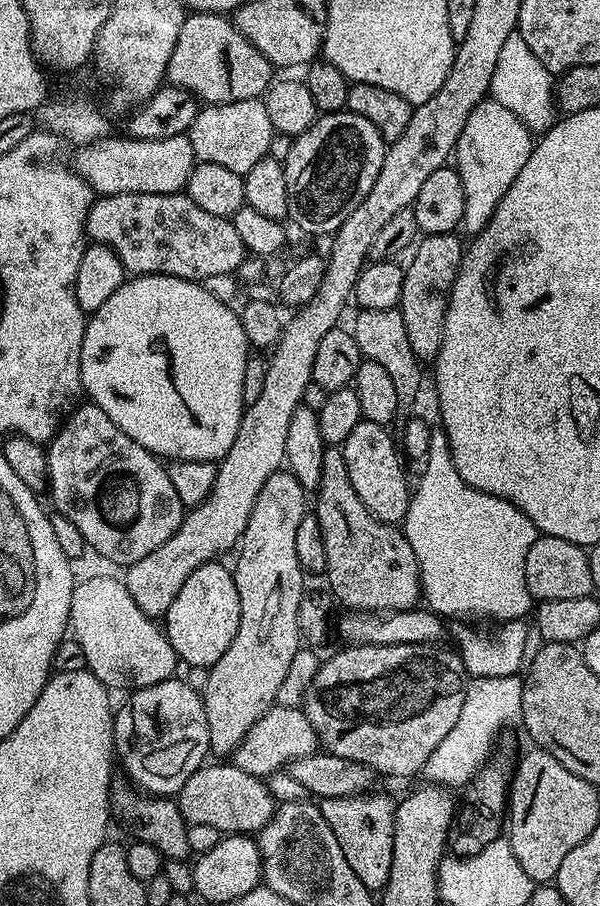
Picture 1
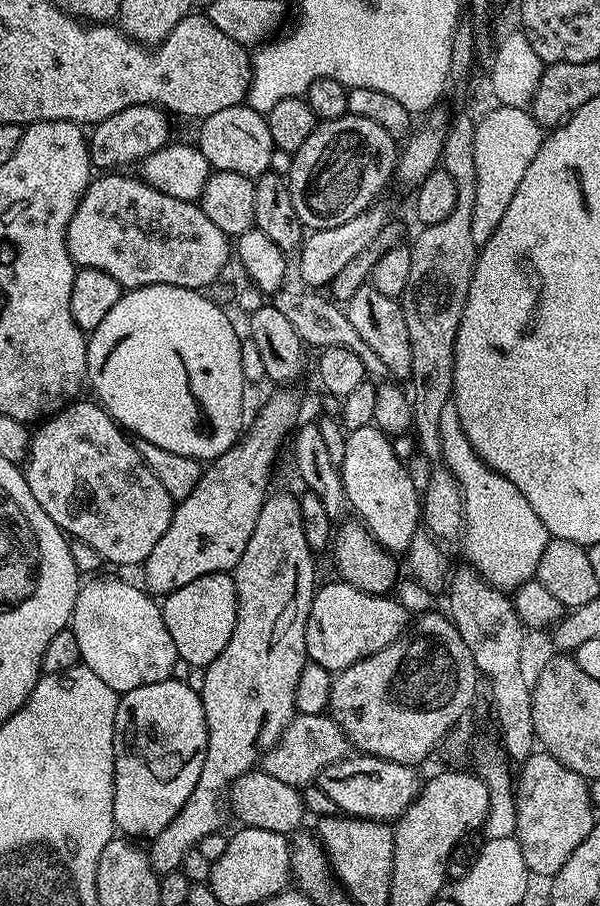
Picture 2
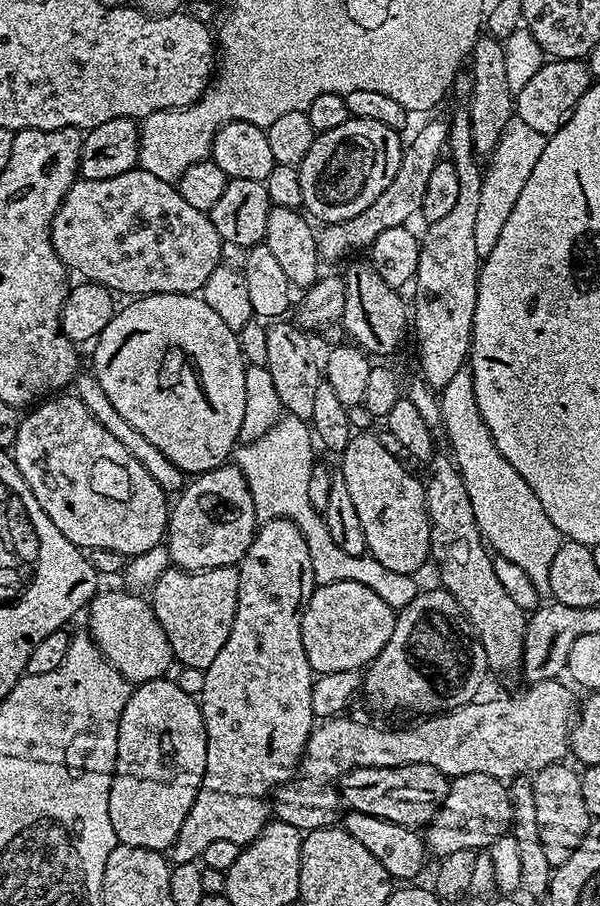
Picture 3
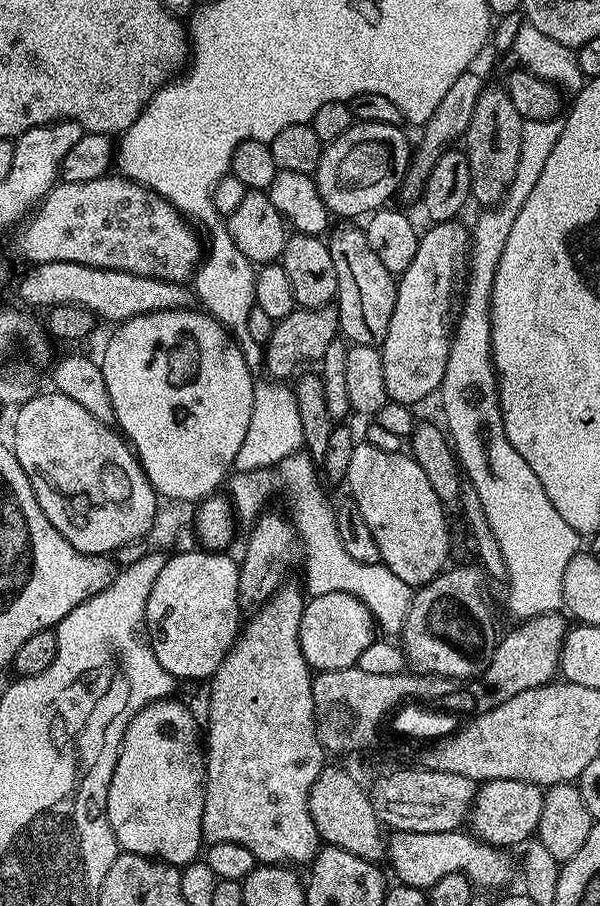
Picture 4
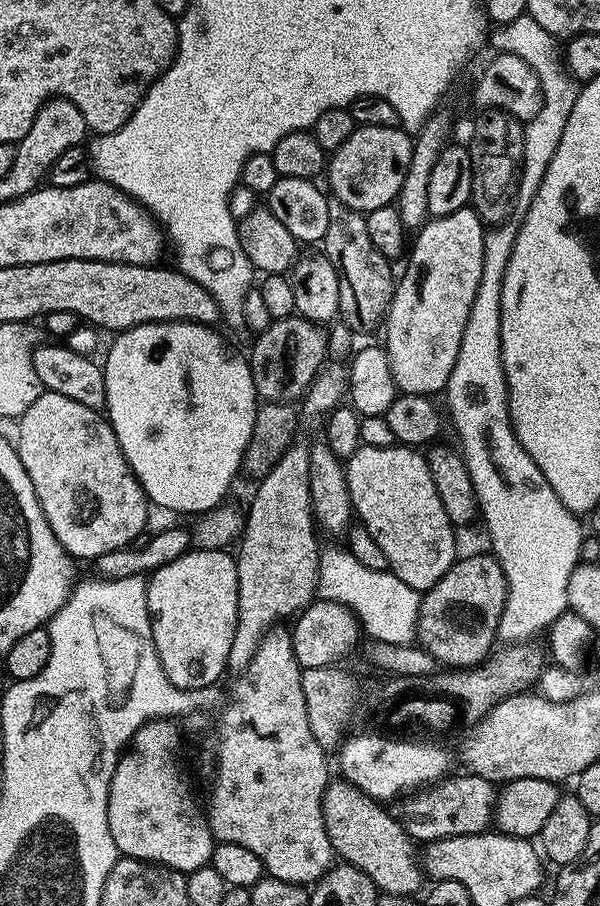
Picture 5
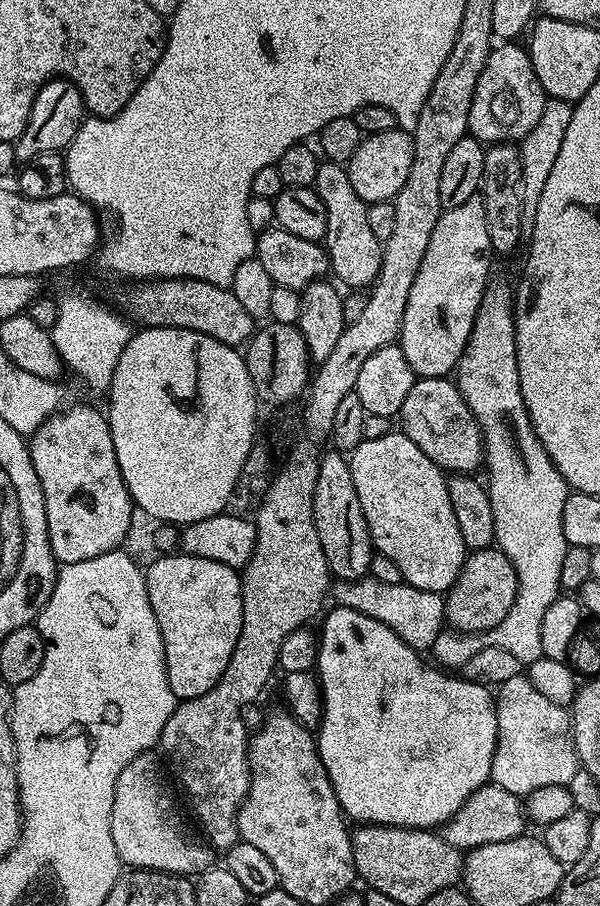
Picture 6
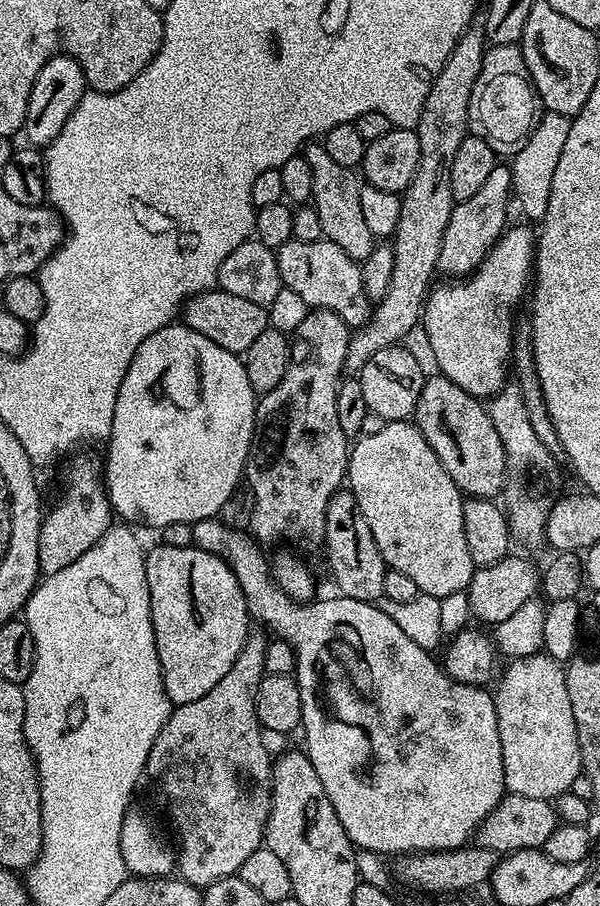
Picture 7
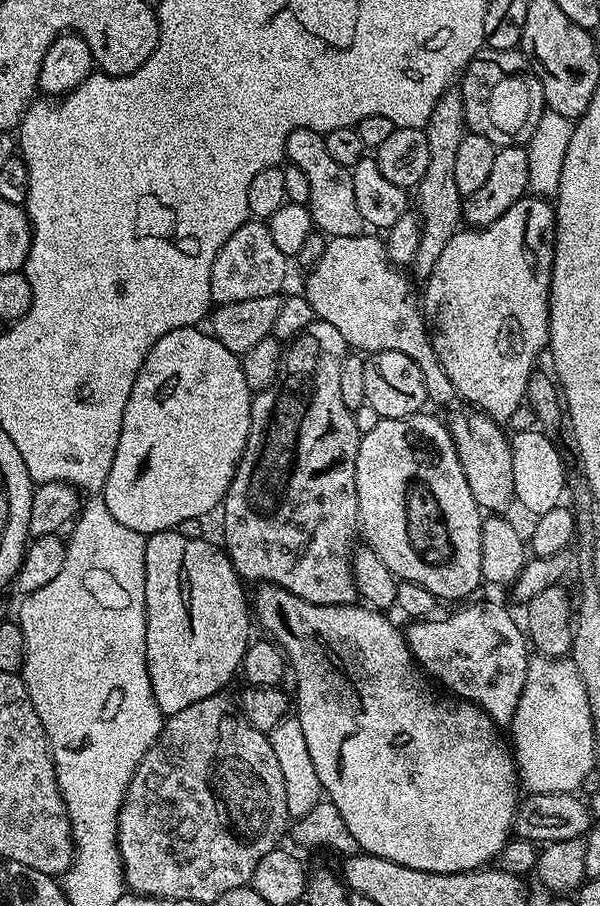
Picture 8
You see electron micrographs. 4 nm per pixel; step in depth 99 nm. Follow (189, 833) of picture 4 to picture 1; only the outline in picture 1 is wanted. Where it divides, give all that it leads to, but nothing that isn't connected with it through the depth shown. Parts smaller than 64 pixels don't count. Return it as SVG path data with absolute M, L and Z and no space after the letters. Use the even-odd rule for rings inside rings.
M180 678L158 682L157 685L135 689L128 704L124 704L114 716L114 752L118 764L124 767L123 775L131 780L141 792L149 796L175 797L182 790L186 778L203 768L210 756L208 743L208 719L201 693L196 692Z

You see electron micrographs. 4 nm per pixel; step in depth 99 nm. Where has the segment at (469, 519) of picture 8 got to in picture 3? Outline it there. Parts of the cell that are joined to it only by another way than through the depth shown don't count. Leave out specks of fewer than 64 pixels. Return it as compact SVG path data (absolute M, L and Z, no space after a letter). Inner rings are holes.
M353 435L352 442L339 457L339 475L350 490L350 498L358 509L358 522L362 522L362 531L368 543L367 555L374 557L386 570L407 576L419 573L419 568L429 563L430 522L426 510L424 484L416 476L404 469L404 460L390 454L382 446L379 435Z

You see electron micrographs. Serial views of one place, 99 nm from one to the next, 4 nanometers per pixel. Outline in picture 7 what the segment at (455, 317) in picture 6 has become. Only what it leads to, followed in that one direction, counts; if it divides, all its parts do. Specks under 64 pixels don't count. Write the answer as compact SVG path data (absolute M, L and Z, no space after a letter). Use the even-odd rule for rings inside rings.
M498 162L494 170L490 170L490 178L486 178L486 183L473 196L459 201L452 209L450 222L446 222L446 234L442 234L437 264L437 269L448 275L445 277L452 278L457 274L467 273L484 261L486 254L506 231L509 223L508 200L510 204L512 199L511 167L507 163Z

